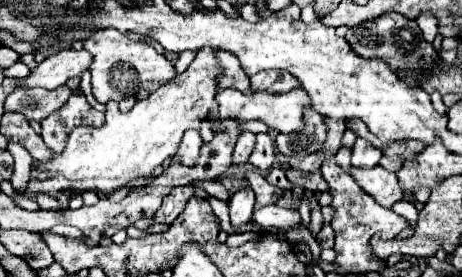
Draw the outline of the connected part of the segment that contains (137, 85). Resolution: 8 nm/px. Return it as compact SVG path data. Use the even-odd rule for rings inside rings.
M104 28L104 30L92 32L84 40L84 50L88 50L92 54L92 64L90 64L92 94L102 104L106 104L110 100L120 102L128 96L136 96L140 90L154 92L176 76L174 66L170 64L170 60L166 56L160 56L150 44L134 42L114 28Z

